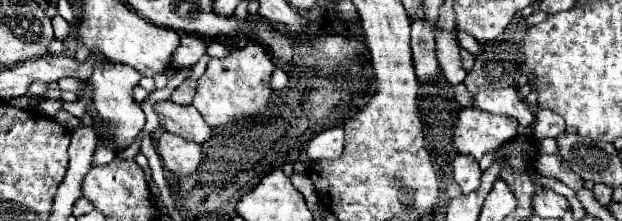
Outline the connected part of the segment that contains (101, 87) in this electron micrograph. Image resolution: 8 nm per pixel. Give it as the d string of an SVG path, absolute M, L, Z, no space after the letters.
M97 50L93 52L93 56L95 56L97 64L93 68L93 74L87 80L87 84L91 84L93 92L95 92L93 104L99 112L99 116L105 120L105 130L107 130L107 134L111 134L113 146L123 150L137 138L137 134L141 132L141 128L145 124L145 114L143 114L141 106L133 100L133 86L141 80L141 74L123 64L105 66L105 56Z

